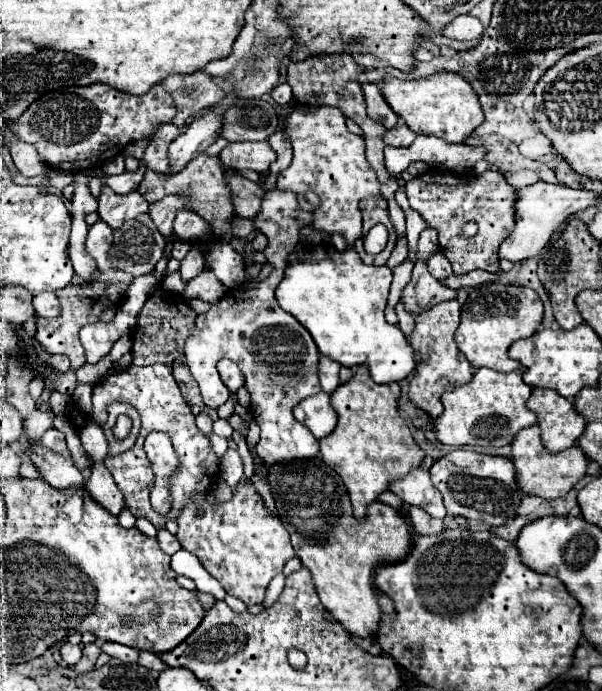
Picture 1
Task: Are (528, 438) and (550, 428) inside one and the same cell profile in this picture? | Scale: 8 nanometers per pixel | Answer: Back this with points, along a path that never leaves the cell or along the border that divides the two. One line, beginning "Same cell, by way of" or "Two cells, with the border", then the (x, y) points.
Two cells, with the border (537, 424), (540, 429), (541, 441), (549, 453), (560, 453), (575, 445)

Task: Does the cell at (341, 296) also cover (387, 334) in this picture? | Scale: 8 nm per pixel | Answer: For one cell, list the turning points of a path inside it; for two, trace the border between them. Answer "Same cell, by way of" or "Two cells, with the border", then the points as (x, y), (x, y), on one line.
Same cell, by way of (368, 334)

